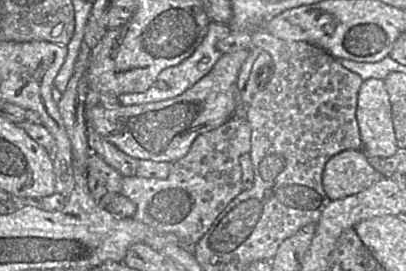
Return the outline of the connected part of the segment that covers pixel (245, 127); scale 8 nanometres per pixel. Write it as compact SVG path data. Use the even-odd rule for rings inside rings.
M242 106L242 109L243 109L243 117L232 117L226 123L219 126L218 128L215 128L211 131L199 135L192 143L188 153L183 158L173 163L171 171L166 178L164 179L145 178L136 175L130 177L123 177L120 194L128 197L136 205L136 211L132 216L132 218L147 224L148 226L154 228L158 232L175 234L178 237L179 242L182 246L192 247L208 231L214 220L225 209L225 207L244 190L244 186L242 183L242 168L240 166L240 157L245 153L249 153L249 151L251 150L252 130L250 123L245 118L245 106Z

